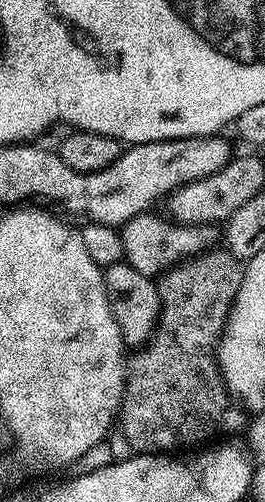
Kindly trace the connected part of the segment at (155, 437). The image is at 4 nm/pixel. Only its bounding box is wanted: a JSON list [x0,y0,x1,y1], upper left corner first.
[119,248,246,454]

